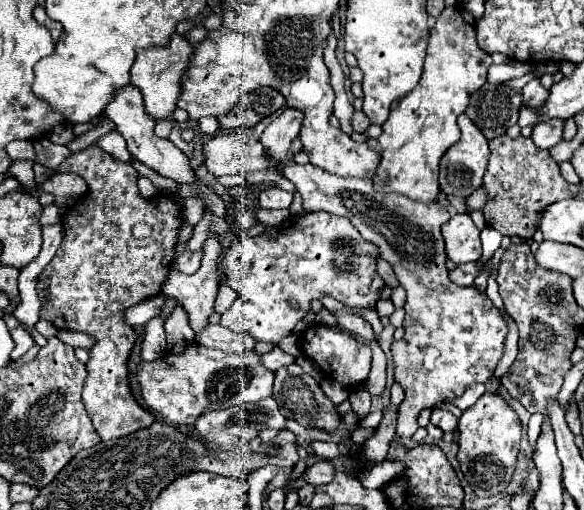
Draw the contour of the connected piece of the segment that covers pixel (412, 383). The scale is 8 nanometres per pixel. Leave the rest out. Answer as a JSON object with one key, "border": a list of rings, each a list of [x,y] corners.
{"border":[[[245,129],[233,131],[231,135],[215,135],[209,139],[203,147],[205,155],[205,165],[209,173],[215,177],[221,175],[247,175],[251,171],[265,171],[265,169],[277,169],[281,175],[285,175],[289,181],[295,183],[297,191],[303,197],[303,209],[305,211],[327,211],[333,215],[347,217],[357,231],[367,239],[373,241],[379,247],[381,259],[389,261],[399,285],[407,291],[407,301],[405,301],[405,335],[401,341],[395,341],[391,345],[393,351],[393,363],[395,363],[395,381],[401,383],[405,391],[405,401],[399,407],[399,419],[397,419],[397,429],[395,435],[399,439],[409,439],[417,431],[417,415],[421,409],[431,409],[443,399],[453,399],[459,397],[469,385],[473,383],[485,383],[493,371],[497,361],[503,355],[503,345],[507,337],[507,323],[497,311],[497,307],[491,303],[491,299],[479,291],[475,285],[469,287],[459,287],[449,281],[447,269],[445,269],[445,247],[443,247],[443,237],[441,237],[441,225],[451,217],[449,211],[441,203],[425,205],[419,201],[413,201],[405,195],[397,193],[381,193],[373,187],[371,179],[349,179],[349,177],[339,177],[331,175],[319,167],[313,167],[311,163],[299,165],[295,161],[287,161],[285,165],[279,165],[265,153],[265,147],[261,141],[249,137]]]}

